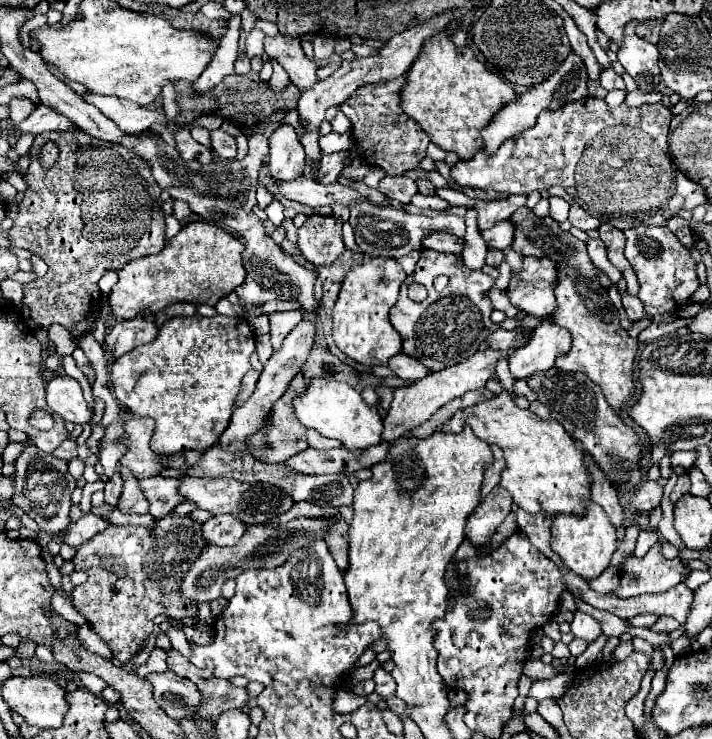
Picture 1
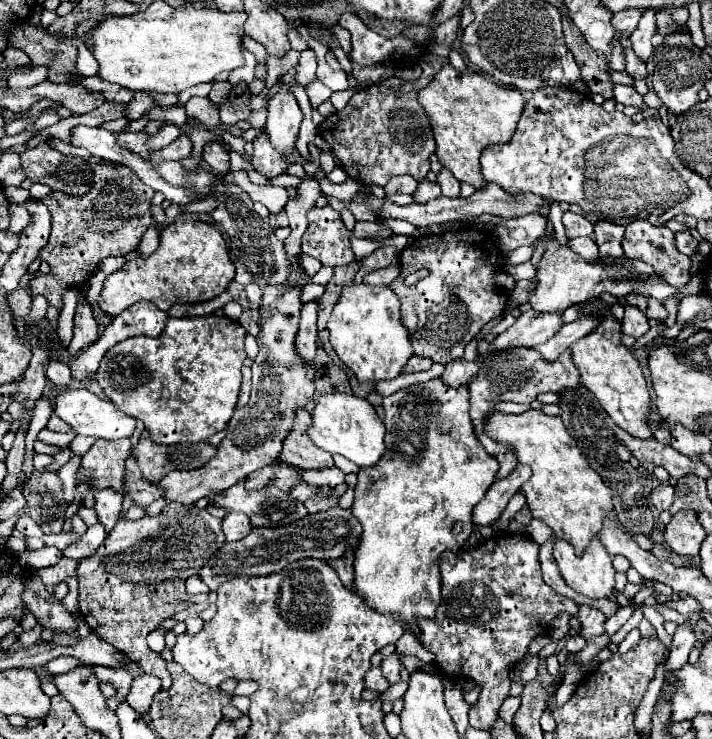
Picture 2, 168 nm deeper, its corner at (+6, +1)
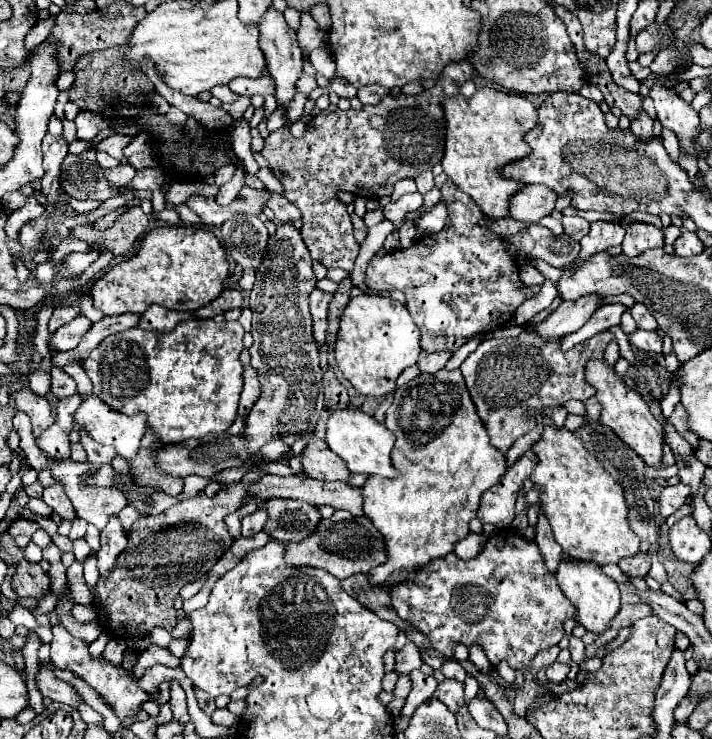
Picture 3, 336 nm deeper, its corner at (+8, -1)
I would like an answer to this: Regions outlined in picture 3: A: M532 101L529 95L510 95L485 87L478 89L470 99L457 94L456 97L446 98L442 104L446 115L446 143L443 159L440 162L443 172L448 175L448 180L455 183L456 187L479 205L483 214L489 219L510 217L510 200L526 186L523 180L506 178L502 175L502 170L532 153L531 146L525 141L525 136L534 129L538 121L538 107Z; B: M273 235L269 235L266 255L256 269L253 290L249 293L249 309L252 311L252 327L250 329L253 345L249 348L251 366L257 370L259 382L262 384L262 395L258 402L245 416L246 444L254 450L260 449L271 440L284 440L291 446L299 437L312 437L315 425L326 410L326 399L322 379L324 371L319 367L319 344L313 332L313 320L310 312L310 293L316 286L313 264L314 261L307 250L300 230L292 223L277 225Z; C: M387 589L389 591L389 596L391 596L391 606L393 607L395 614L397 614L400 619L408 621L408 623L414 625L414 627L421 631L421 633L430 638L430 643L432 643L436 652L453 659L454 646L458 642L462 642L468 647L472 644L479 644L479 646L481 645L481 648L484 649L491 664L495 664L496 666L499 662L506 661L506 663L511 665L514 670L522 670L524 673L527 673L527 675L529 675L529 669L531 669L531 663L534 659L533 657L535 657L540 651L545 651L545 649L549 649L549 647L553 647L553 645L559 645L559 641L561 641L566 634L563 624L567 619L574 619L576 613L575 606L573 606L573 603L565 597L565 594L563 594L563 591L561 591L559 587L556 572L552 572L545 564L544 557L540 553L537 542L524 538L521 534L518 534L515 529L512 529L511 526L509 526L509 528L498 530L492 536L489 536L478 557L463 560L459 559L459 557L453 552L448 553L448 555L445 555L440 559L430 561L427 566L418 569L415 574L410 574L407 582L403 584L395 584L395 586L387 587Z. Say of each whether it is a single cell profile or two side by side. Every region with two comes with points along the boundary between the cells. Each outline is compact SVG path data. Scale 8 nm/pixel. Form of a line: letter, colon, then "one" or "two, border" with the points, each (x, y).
A: one
B: one
C: one

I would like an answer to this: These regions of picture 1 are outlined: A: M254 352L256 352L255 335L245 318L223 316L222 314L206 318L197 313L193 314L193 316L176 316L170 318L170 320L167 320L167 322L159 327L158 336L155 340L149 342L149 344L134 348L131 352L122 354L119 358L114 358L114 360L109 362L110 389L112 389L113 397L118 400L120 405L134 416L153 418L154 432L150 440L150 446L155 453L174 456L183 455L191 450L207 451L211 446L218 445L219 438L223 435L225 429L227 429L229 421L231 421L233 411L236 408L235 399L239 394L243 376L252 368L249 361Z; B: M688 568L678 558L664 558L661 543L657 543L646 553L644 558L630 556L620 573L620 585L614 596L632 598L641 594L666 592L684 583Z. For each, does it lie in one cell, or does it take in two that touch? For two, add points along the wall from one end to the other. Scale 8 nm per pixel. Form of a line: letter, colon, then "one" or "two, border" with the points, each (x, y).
A: one
B: one

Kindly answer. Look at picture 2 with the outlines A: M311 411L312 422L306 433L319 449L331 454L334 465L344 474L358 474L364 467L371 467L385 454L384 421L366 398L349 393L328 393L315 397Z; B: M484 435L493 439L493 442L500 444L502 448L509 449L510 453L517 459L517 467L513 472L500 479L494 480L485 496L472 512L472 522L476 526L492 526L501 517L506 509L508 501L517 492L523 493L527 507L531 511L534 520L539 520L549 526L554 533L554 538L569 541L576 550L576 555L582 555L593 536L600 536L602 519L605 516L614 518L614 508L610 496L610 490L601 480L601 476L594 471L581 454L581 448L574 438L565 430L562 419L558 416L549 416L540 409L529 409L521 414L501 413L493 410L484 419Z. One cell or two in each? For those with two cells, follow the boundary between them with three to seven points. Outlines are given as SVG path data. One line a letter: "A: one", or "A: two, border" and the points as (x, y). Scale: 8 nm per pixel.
A: two, border (331, 454), (336, 452), (342, 454), (360, 468)
B: two, border (517, 464), (525, 464), (531, 473), (530, 477), (520, 487), (520, 490)

